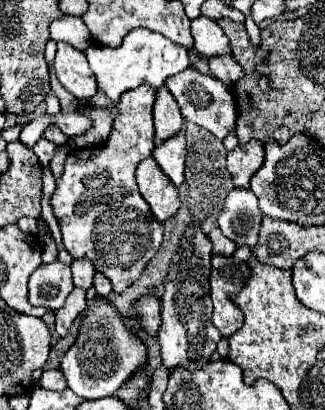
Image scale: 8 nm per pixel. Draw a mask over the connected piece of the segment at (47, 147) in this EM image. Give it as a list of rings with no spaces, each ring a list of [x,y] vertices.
[[[40,137],[38,143],[34,145],[34,153],[38,155],[38,159],[40,159],[42,165],[48,165],[50,163],[50,159],[54,157],[54,149],[56,149],[56,145],[52,141],[44,139],[44,137]]]

